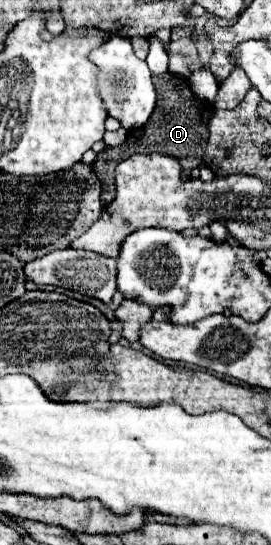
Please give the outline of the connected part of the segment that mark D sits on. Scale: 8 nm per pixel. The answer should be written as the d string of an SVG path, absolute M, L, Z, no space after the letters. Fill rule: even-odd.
M173 73L153 77L153 83L157 89L157 107L151 115L151 119L141 129L129 131L125 143L117 145L117 147L103 149L93 163L93 171L95 171L95 175L103 187L103 193L101 193L103 205L109 205L115 199L115 175L113 175L115 167L121 161L125 161L127 157L131 157L133 153L165 153L165 155L171 155L181 163L185 175L187 173L191 175L191 171L203 163L203 153L205 153L207 139L209 139L209 125L207 123L215 111L213 103L197 99L195 93L191 91L189 81L183 77L177 77Z

